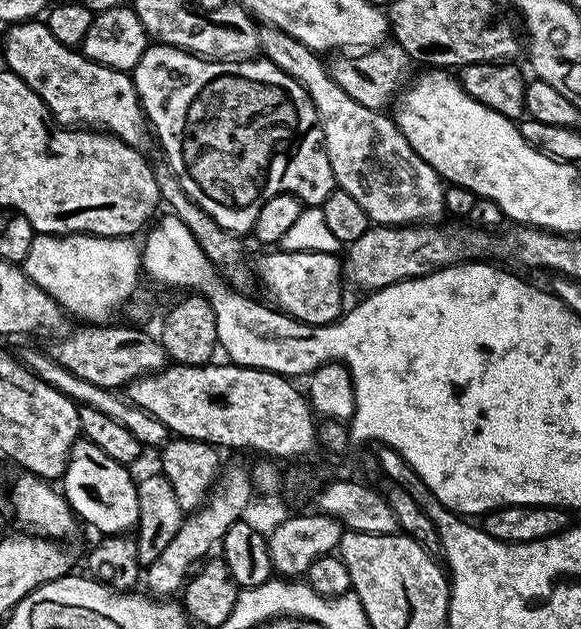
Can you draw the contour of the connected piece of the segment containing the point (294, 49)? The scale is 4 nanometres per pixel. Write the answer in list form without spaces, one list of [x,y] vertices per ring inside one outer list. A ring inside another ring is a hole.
[[[262,25],[259,50],[280,70],[290,74],[315,104],[325,137],[323,145],[333,169],[333,181],[359,200],[359,208],[367,212],[370,223],[379,226],[433,224],[440,219],[437,218],[440,214],[446,213],[442,178],[427,160],[417,155],[411,144],[407,144],[403,132],[390,115],[388,118],[388,113],[363,108],[363,104],[351,100],[334,81],[332,73],[328,69],[325,71],[315,51],[287,36],[287,32]]]

